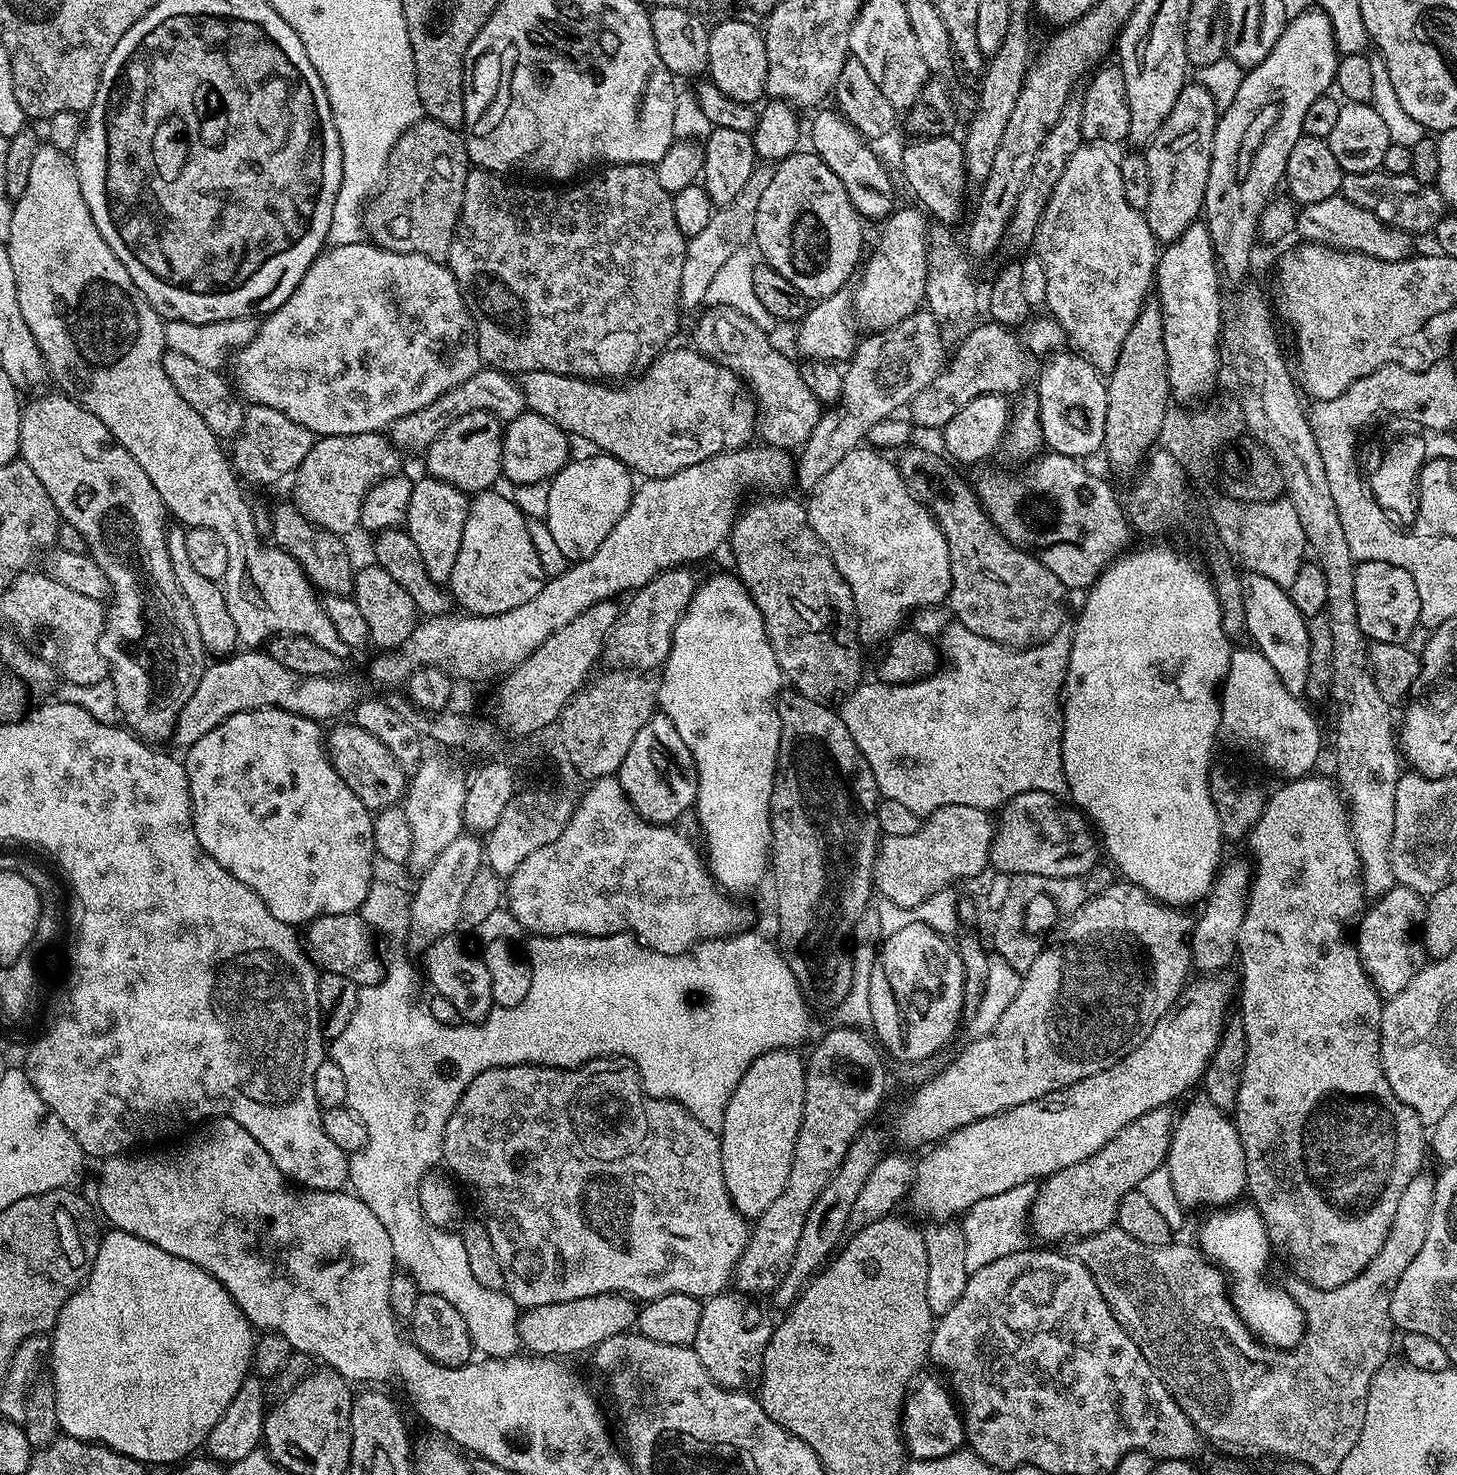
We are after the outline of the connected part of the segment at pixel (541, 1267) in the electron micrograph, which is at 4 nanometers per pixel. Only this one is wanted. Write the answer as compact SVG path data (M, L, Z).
M602 1056L595 1060L586 1061L579 1068L548 1068L544 1064L515 1064L505 1068L491 1068L482 1074L478 1074L474 1078L474 1082L470 1082L470 1086L466 1086L462 1098L456 1104L454 1114L450 1114L450 1118L446 1122L442 1160L445 1165L448 1163L447 1171L464 1188L465 1186L473 1188L476 1191L477 1198L484 1203L484 1208L488 1211L486 1223L490 1234L490 1242L494 1242L494 1254L498 1254L498 1266L502 1266L503 1291L507 1292L508 1297L513 1300L517 1309L520 1310L537 1308L538 1306L550 1306L554 1302L574 1302L578 1298L590 1298L598 1294L606 1294L607 1292L619 1292L632 1297L637 1302L647 1302L654 1298L662 1298L666 1294L690 1294L701 1298L719 1296L727 1289L724 1288L727 1284L731 1285L733 1283L736 1267L748 1245L750 1235L749 1221L733 1204L732 1196L726 1190L726 1182L722 1178L722 1150L720 1149L719 1135L706 1130L706 1126L702 1126L702 1122L698 1122L698 1118L694 1118L694 1114L686 1111L681 1104L676 1104L672 1100L654 1098L649 1094L644 1089L643 1084L640 1083L640 1075L637 1074L635 1066L624 1056Z

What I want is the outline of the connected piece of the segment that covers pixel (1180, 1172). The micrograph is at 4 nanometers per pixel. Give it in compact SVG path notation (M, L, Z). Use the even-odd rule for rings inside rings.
M1208 1099L1192 1100L1185 1106L1174 1120L1172 1141L1168 1147L1166 1167L1169 1170L1171 1185L1174 1186L1178 1202L1184 1210L1196 1208L1199 1204L1208 1206L1232 1206L1241 1195L1245 1195L1248 1179L1246 1178L1246 1154L1242 1150L1240 1135L1233 1117L1227 1112L1218 1110Z

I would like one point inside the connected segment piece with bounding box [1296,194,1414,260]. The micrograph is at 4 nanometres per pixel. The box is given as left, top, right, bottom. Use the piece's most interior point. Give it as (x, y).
(1338, 223)

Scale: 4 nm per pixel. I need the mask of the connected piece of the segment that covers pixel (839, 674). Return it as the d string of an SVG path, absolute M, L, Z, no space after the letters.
M764 498L737 517L730 545L736 558L737 575L747 585L764 618L764 629L775 652L781 673L796 691L811 700L826 702L847 695L862 676L862 645L853 594L834 566L832 555L810 526L807 507L788 498Z

